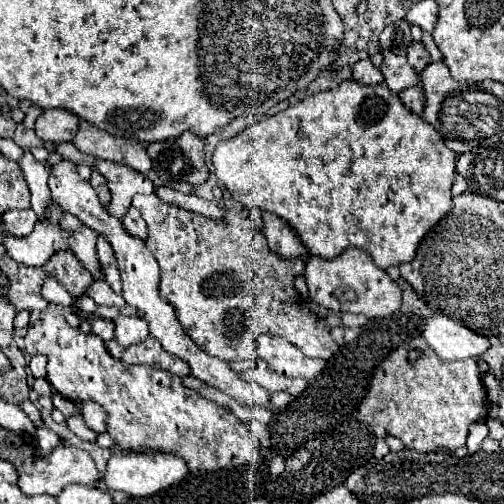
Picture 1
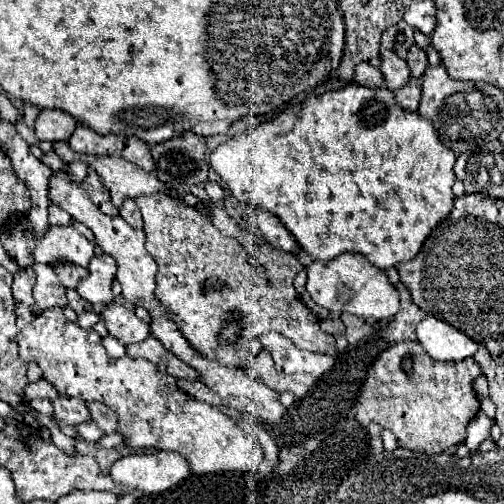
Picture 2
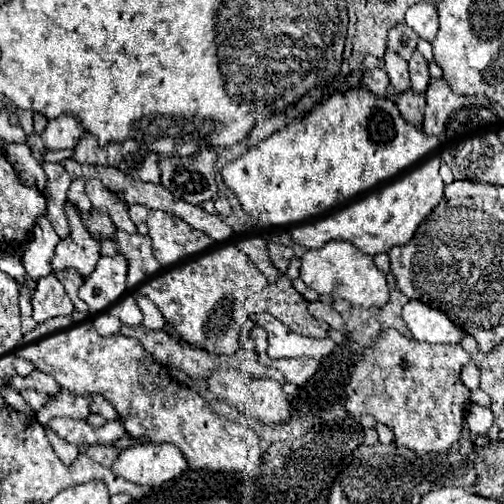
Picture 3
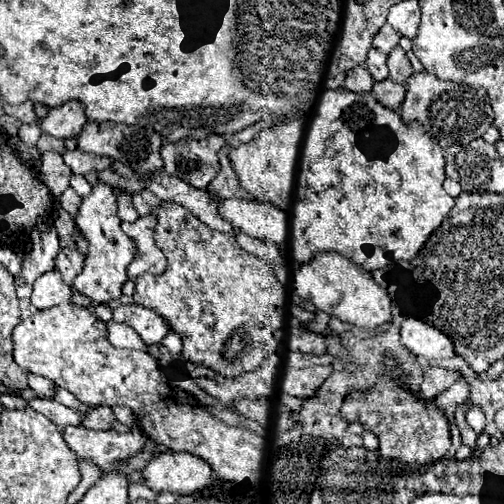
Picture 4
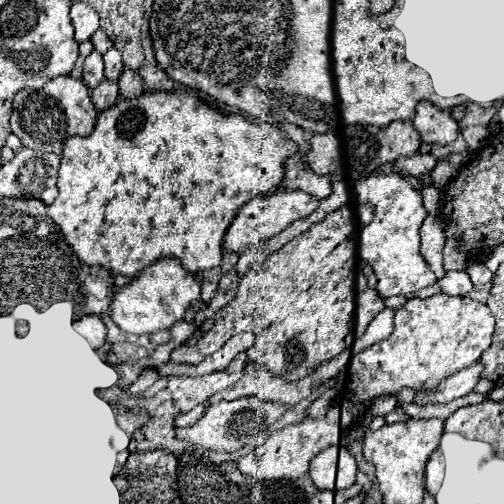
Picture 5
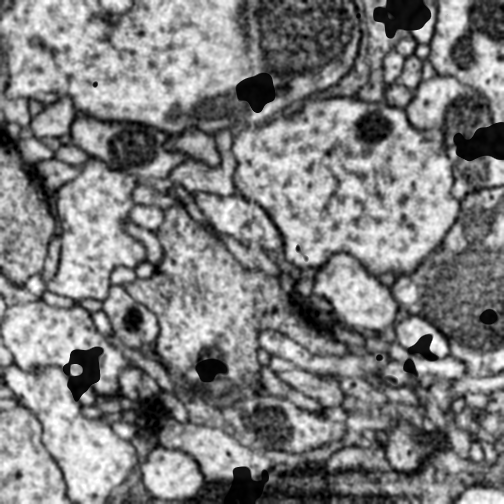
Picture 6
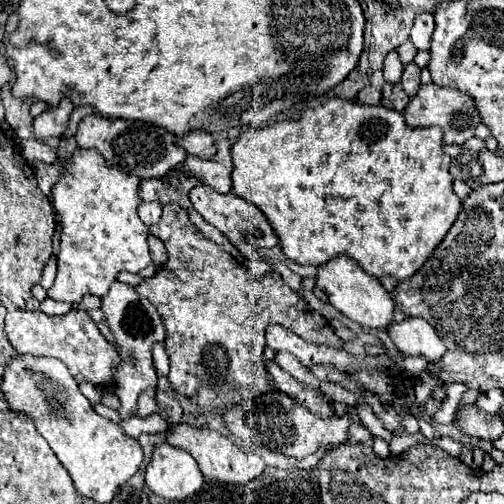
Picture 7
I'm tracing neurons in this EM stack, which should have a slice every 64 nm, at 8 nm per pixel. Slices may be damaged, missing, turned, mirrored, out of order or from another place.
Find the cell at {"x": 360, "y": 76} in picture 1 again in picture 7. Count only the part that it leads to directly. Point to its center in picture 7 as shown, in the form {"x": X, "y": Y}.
{"x": 370, "y": 96}

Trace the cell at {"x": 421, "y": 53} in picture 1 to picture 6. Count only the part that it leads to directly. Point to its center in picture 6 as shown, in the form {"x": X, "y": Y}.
{"x": 411, "y": 76}

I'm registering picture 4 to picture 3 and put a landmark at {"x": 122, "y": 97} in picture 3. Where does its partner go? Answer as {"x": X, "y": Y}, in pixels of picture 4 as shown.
{"x": 125, "y": 89}

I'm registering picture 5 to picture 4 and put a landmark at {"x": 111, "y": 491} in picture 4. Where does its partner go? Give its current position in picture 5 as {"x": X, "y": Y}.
{"x": 393, "y": 487}

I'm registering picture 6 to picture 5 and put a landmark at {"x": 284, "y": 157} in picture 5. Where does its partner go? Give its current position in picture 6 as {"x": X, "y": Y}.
{"x": 233, "y": 161}

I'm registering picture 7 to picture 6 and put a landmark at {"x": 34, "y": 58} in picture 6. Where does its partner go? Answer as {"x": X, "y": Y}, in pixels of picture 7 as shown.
{"x": 35, "y": 58}

